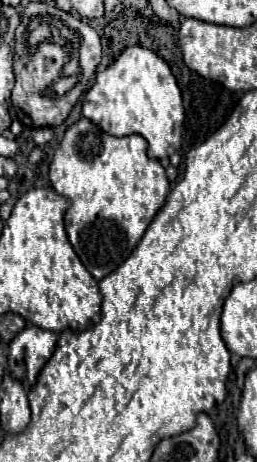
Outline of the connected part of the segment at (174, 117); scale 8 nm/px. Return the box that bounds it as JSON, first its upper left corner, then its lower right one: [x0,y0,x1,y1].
[82,46,184,160]

